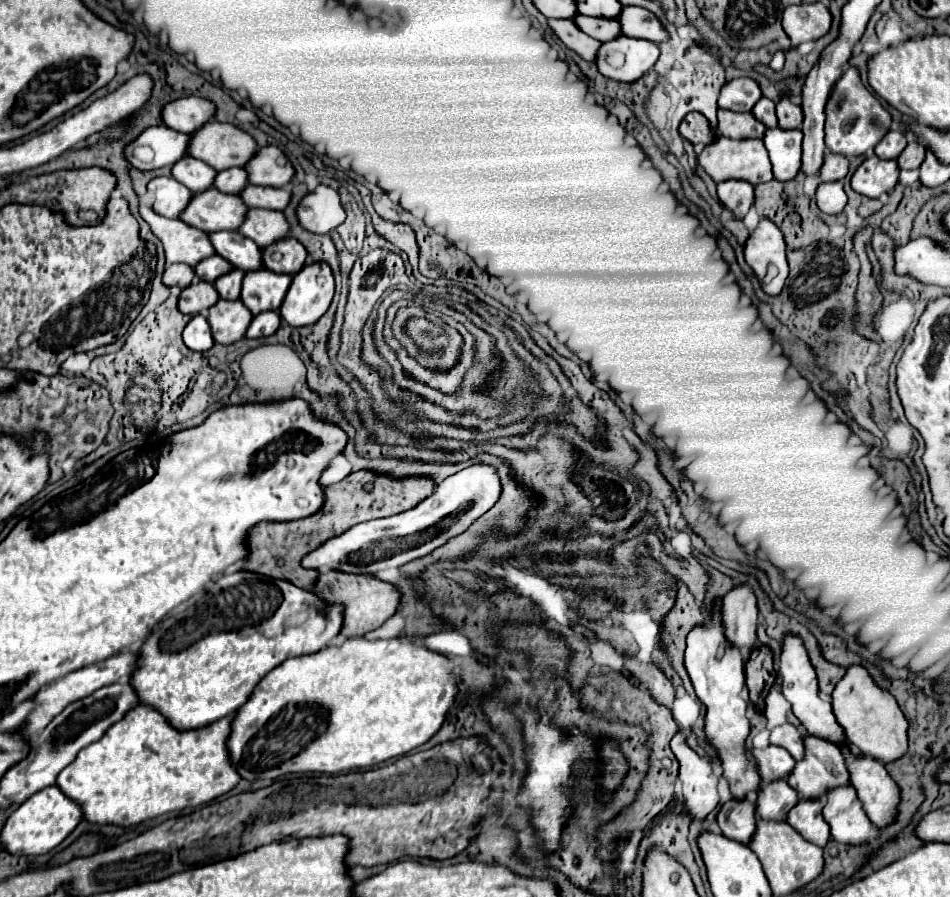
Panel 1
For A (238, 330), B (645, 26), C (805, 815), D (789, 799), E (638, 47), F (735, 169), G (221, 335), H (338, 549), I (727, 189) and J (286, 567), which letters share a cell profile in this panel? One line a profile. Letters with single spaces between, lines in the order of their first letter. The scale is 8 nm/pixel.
A G
B
C
D
E
F
H
I
J

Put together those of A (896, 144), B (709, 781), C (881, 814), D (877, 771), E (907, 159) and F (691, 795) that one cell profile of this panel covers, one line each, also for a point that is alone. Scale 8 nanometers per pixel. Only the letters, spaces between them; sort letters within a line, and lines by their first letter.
A
B F
C D
E

